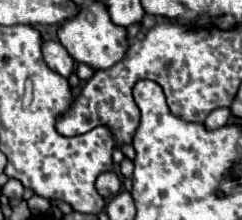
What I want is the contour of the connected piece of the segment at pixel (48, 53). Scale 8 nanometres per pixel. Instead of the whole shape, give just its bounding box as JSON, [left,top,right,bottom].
[42,41,74,77]

